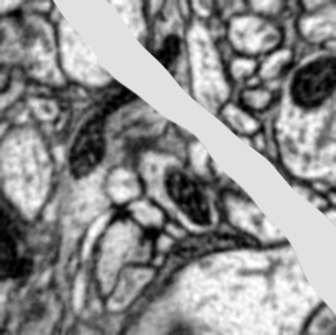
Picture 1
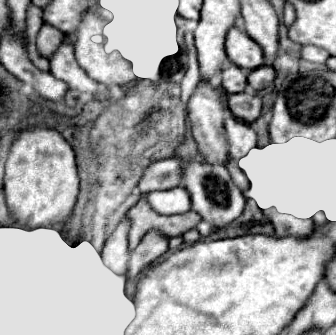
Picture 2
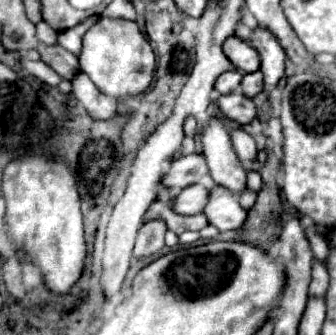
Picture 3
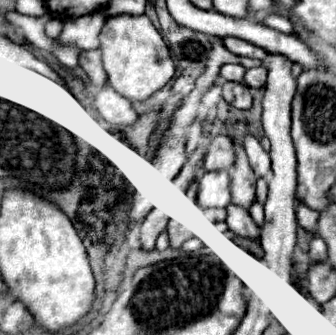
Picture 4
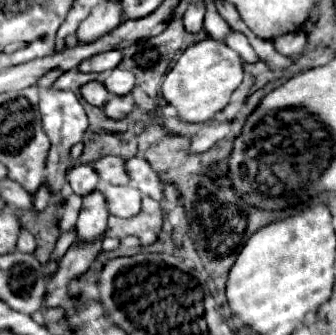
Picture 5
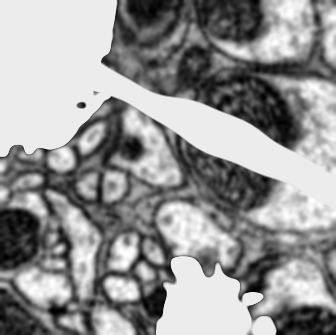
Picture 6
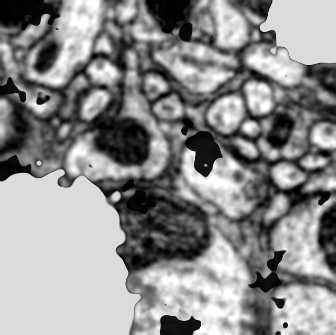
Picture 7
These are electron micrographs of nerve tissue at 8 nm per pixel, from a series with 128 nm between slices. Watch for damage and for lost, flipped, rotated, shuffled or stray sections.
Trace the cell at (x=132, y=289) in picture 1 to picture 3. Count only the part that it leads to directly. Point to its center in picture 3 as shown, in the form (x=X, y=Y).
(x=150, y=239)

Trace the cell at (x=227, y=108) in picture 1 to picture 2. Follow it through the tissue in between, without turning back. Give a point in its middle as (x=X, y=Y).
(x=242, y=139)

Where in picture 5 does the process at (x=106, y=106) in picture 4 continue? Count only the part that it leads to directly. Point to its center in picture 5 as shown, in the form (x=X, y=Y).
(x=201, y=142)

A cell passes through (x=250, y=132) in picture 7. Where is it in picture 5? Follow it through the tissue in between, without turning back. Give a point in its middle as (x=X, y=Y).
(x=120, y=82)

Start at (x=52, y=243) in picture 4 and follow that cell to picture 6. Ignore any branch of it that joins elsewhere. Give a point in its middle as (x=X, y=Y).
(x=251, y=7)

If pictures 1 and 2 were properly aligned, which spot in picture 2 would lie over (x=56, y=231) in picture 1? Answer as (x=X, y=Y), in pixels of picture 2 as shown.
(x=70, y=217)

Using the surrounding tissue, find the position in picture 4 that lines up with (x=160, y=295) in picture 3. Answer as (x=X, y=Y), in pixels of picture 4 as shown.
(x=155, y=302)

